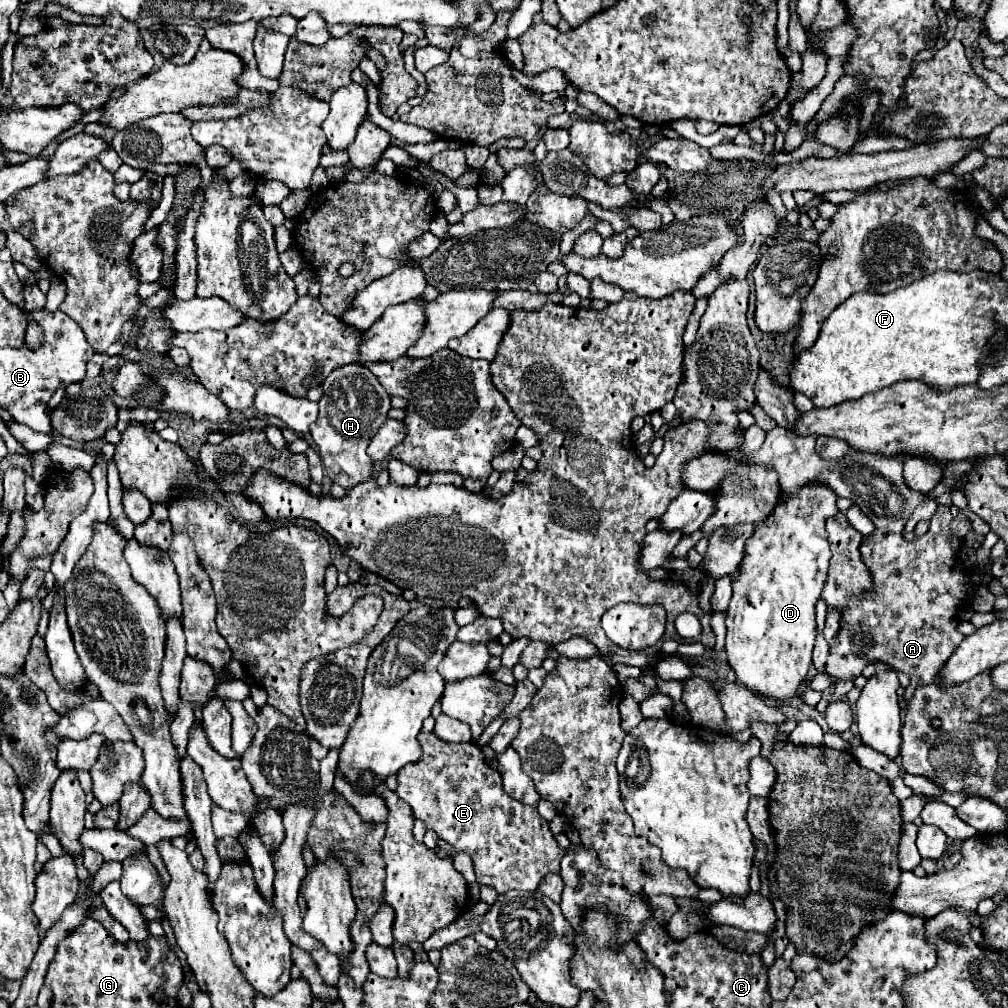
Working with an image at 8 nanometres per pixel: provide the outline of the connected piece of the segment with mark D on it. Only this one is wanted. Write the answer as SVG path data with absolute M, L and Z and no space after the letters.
M808 484L792 498L780 498L772 516L766 518L762 526L756 528L754 536L746 542L746 556L742 560L742 574L732 582L734 594L728 606L726 618L726 654L728 664L734 670L738 684L748 690L784 702L794 698L804 684L804 676L812 666L812 648L816 642L816 620L814 606L822 594L828 576L828 534L824 522L838 512L836 494L824 484Z

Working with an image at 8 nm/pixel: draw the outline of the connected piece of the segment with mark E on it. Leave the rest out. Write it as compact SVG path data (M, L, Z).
M422 732L420 742L422 760L418 760L418 764L408 764L406 768L402 768L402 772L398 772L396 794L410 804L414 818L422 820L426 828L434 830L456 852L464 852L472 858L478 884L488 884L496 888L498 894L504 894L512 888L534 892L546 874L560 870L560 860L566 850L558 846L554 834L550 832L550 824L538 814L536 808L514 800L502 788L500 772L492 770L486 764L484 754L476 742L442 744L442 740L434 736L434 732Z

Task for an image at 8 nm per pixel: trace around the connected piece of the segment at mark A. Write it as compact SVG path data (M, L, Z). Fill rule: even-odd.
M940 504L930 520L930 530L924 536L916 538L914 542L906 542L900 534L898 536L892 532L882 534L878 530L874 530L874 534L862 540L860 554L874 574L874 592L870 594L868 600L866 598L852 600L850 608L842 612L838 644L830 648L826 674L840 680L850 680L860 676L868 662L882 660L888 666L896 668L898 672L910 676L910 686L904 692L904 698L908 700L910 696L914 696L918 686L926 686L936 680L938 670L944 666L944 662L950 658L950 654L958 648L958 644L964 638L956 630L956 624L958 608L966 602L968 596L968 574L960 560L962 540L950 532L950 522L952 522L950 510Z

